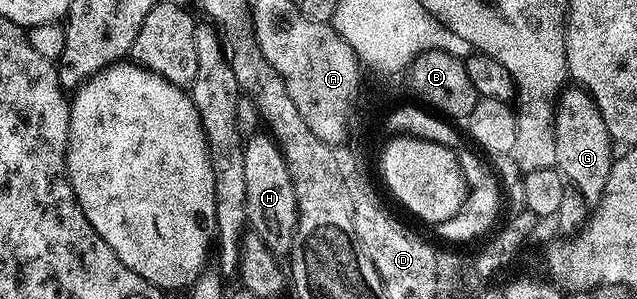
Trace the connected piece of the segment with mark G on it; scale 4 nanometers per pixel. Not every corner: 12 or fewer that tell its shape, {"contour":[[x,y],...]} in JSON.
{"contour":[[591,95],[554,103],[556,167],[595,205],[614,162]]}

